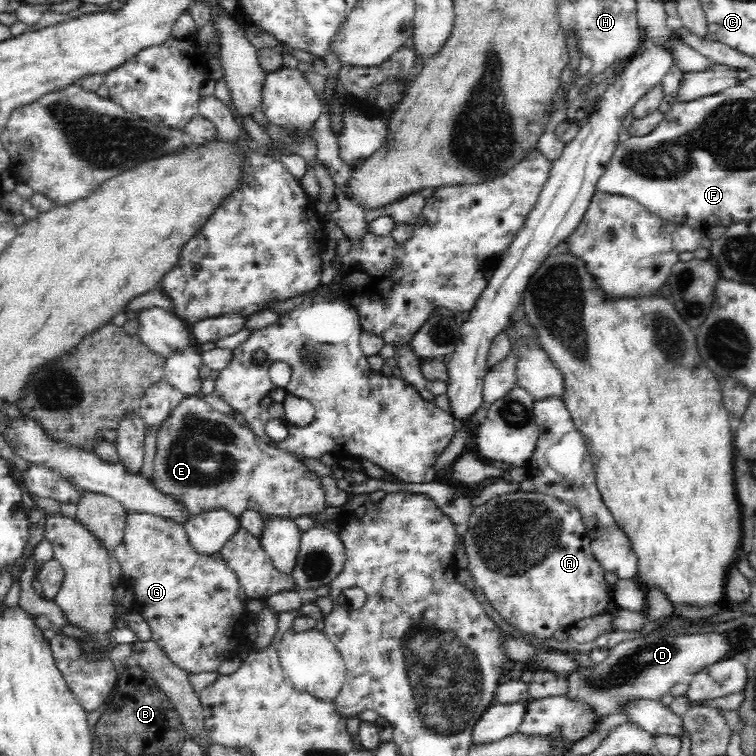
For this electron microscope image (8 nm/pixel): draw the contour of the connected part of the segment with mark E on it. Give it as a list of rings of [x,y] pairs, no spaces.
[[[184,397],[164,424],[160,424],[157,438],[153,458],[154,485],[160,492],[174,497],[187,510],[189,520],[213,509],[223,509],[239,521],[246,510],[258,512],[266,519],[274,516],[295,520],[313,513],[324,513],[328,508],[319,477],[302,461],[287,451],[265,444],[240,418],[228,418],[200,397]]]

